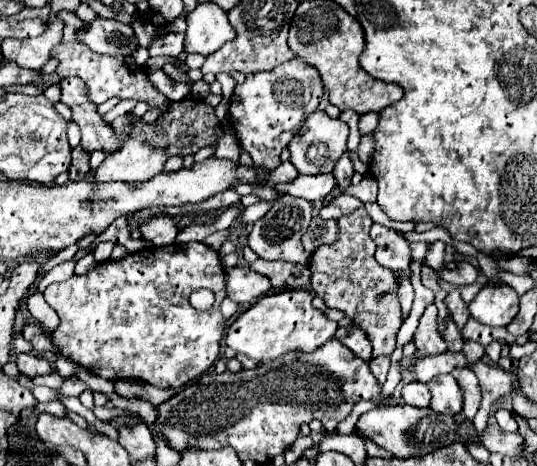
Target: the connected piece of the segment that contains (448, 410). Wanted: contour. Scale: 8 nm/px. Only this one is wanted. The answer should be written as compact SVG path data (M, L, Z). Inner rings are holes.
M436 375L436 379L428 381L428 389L432 393L430 409L436 413L456 415L462 409L462 391L452 375Z

